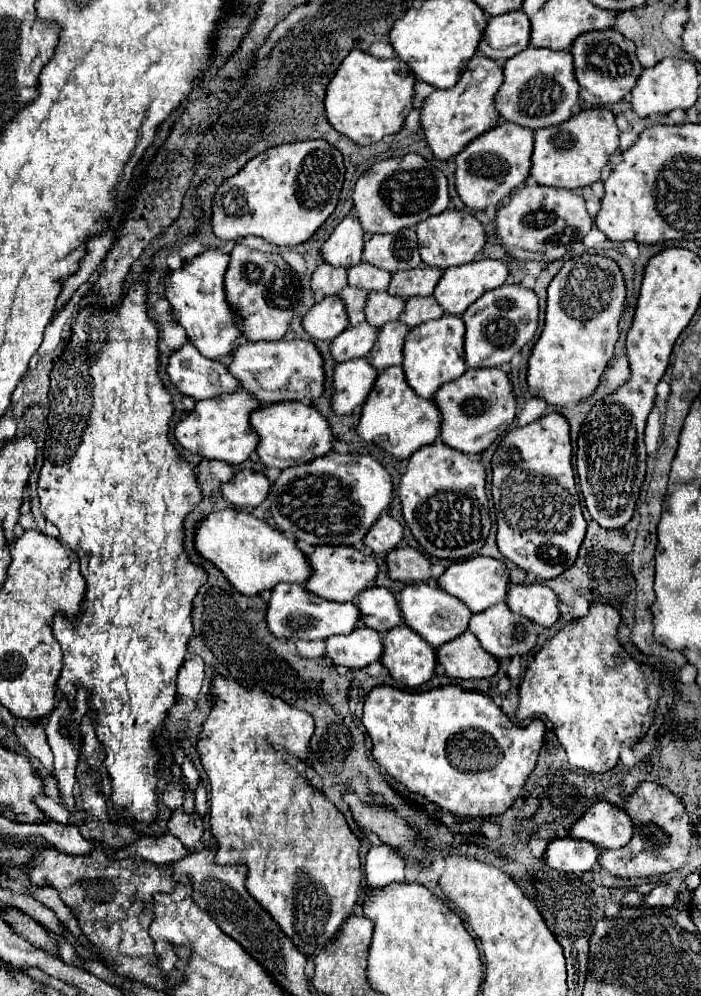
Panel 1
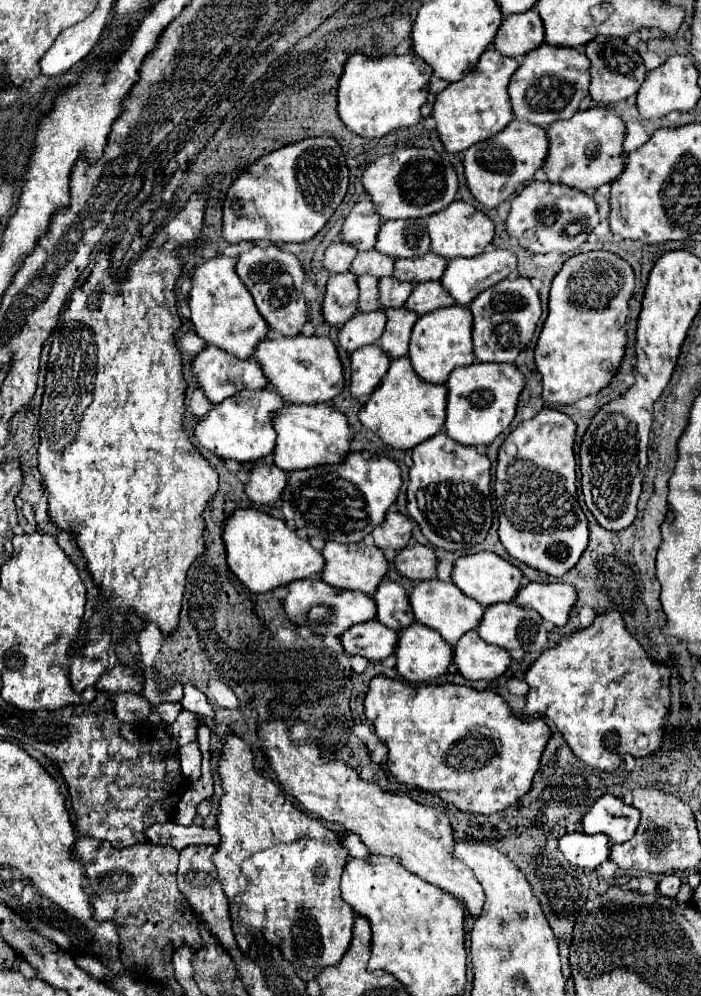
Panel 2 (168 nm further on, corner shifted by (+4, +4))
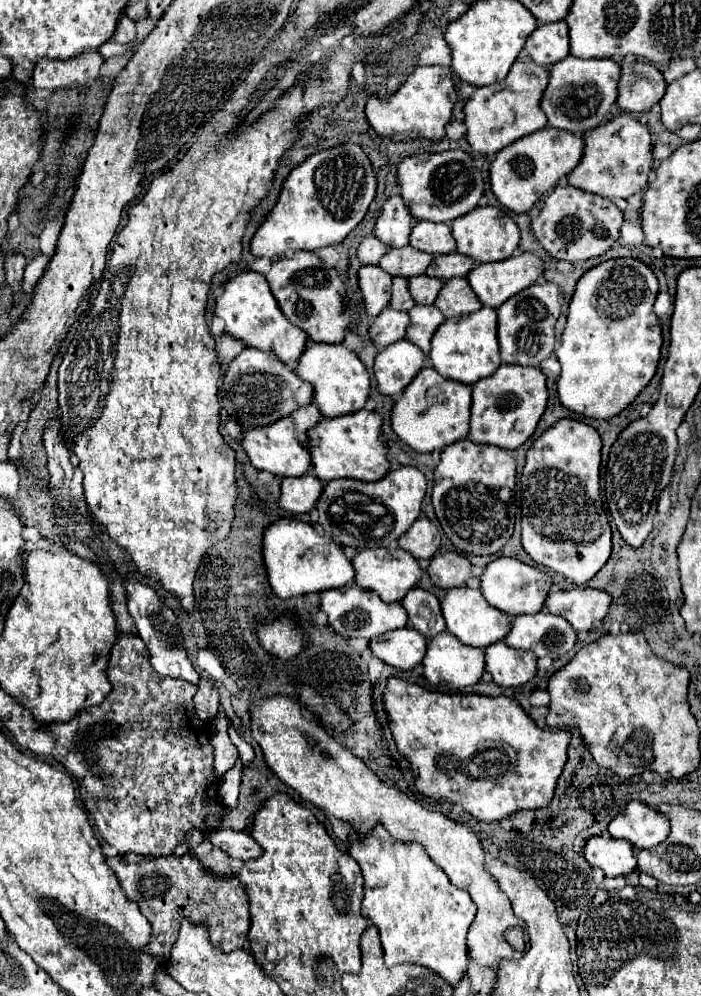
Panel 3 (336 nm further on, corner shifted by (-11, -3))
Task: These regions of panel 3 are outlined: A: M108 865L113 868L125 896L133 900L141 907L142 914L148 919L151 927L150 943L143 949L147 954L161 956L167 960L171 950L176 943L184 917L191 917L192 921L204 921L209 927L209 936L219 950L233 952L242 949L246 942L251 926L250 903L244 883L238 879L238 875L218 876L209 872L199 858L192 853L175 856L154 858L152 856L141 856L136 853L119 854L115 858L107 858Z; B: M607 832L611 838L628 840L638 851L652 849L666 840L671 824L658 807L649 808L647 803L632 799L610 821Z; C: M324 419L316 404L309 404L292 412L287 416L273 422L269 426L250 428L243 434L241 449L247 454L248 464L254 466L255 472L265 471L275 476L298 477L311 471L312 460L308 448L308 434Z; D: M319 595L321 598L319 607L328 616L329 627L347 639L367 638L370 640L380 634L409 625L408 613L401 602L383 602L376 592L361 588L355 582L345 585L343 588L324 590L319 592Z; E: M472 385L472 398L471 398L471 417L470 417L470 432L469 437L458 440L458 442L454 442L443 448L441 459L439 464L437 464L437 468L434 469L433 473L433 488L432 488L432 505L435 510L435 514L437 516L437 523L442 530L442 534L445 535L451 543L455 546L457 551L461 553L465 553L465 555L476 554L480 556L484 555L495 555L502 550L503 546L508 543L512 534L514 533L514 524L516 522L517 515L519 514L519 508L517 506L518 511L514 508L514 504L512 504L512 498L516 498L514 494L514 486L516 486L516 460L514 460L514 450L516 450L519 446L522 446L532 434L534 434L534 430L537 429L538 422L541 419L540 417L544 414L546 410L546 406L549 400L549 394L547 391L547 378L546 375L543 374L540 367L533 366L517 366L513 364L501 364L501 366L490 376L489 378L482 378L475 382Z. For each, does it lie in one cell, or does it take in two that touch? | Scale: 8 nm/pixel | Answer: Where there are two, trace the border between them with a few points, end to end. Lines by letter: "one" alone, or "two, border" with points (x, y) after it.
A: one
B: one
C: one
D: one
E: two, border (469, 436), (473, 441), (497, 445), (512, 452)

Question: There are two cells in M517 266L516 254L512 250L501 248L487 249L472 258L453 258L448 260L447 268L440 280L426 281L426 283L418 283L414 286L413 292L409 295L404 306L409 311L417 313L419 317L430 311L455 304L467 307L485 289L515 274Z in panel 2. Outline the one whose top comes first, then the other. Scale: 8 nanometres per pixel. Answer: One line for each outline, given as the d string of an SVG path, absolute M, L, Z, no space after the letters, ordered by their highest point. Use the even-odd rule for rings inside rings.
M487 249L472 258L453 258L448 260L447 268L443 276L440 277L440 283L443 284L446 293L453 297L455 304L467 307L485 289L515 274L517 266L518 260L512 250Z
M440 280L418 283L404 304L405 308L414 311L419 317L430 311L453 305L455 305L455 300L446 293Z

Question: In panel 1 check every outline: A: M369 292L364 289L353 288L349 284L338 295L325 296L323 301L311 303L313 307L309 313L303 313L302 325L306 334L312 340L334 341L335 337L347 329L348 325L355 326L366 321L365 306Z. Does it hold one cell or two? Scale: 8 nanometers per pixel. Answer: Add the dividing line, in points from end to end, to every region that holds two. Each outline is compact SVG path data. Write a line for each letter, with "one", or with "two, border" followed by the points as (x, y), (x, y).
A: two, border (338, 295), (345, 307), (349, 324)

